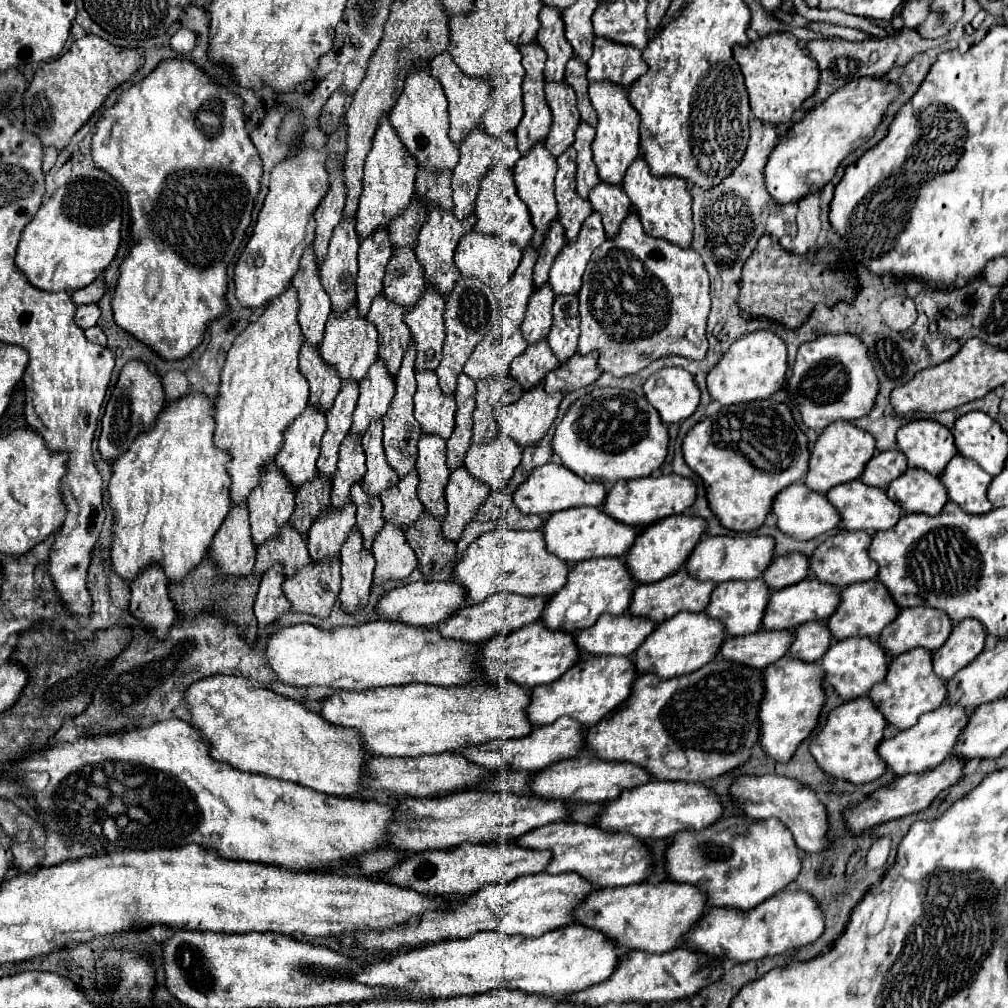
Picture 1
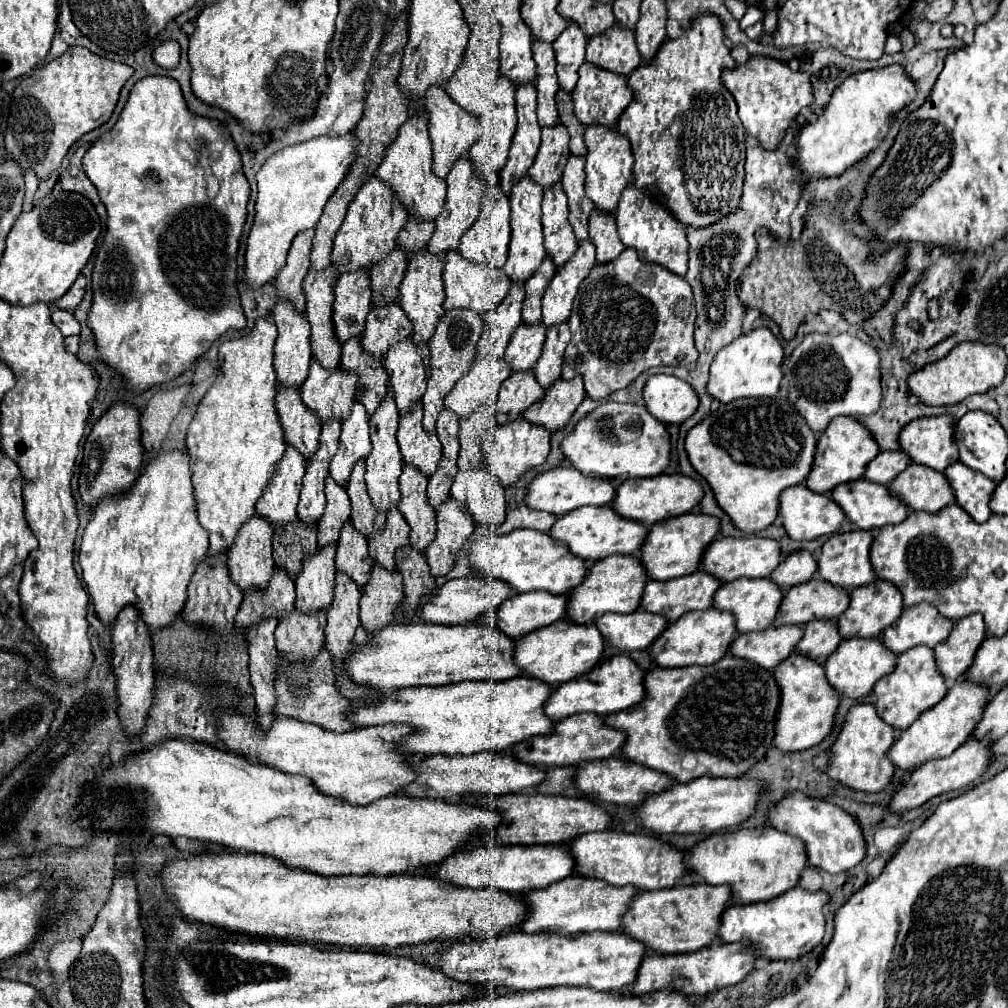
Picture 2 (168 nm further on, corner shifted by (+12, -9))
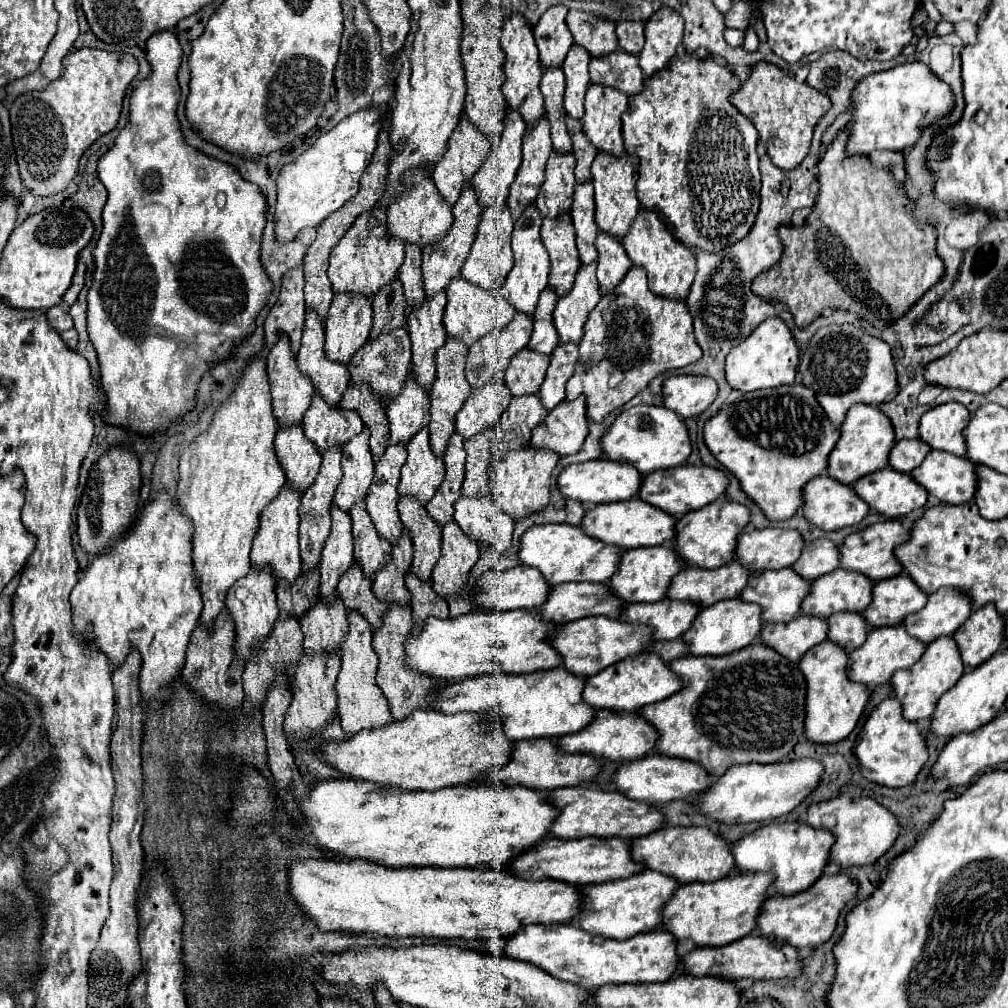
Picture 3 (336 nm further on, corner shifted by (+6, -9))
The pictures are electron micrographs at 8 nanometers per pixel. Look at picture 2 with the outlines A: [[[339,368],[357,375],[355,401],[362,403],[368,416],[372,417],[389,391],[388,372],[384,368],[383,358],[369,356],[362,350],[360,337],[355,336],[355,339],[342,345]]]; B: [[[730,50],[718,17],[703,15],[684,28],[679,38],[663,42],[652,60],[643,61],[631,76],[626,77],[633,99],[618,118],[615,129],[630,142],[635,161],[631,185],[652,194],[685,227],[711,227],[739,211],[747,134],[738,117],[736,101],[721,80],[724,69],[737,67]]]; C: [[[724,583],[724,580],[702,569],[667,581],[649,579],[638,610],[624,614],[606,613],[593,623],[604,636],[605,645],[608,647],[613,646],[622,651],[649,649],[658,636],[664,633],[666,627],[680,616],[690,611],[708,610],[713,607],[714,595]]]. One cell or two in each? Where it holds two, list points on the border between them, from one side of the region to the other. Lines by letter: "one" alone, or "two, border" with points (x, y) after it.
A: one
B: one
C: two, border (640, 607), (659, 613), (670, 623)

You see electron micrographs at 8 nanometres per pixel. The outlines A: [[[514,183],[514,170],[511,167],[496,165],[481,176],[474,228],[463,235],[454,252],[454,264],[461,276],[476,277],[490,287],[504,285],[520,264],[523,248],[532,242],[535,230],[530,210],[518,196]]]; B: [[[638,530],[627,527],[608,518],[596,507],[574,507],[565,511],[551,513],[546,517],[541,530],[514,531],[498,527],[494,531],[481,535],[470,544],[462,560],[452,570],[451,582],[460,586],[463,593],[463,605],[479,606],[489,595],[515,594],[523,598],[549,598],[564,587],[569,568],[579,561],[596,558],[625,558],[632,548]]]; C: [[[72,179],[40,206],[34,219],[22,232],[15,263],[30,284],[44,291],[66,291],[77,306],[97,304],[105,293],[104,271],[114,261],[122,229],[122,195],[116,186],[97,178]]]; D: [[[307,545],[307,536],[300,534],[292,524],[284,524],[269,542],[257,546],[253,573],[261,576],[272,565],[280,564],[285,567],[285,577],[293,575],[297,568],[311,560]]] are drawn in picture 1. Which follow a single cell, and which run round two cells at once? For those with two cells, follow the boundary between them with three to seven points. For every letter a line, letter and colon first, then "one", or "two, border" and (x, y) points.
A: two, border (472, 228), (501, 236), (507, 241), (515, 242), (522, 248)
B: two, border (541, 529), (545, 548), (570, 566)
C: two, border (101, 275), (85, 286), (76, 288), (71, 293)
D: one

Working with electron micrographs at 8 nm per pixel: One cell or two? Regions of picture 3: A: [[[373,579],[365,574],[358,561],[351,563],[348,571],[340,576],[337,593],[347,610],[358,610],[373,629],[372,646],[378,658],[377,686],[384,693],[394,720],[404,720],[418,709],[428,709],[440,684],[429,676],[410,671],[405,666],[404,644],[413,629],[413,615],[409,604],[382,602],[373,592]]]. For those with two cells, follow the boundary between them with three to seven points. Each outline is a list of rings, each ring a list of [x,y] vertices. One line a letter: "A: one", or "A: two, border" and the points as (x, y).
A: two, border (387, 603), (386, 611), (381, 616), (379, 624), (373, 629)

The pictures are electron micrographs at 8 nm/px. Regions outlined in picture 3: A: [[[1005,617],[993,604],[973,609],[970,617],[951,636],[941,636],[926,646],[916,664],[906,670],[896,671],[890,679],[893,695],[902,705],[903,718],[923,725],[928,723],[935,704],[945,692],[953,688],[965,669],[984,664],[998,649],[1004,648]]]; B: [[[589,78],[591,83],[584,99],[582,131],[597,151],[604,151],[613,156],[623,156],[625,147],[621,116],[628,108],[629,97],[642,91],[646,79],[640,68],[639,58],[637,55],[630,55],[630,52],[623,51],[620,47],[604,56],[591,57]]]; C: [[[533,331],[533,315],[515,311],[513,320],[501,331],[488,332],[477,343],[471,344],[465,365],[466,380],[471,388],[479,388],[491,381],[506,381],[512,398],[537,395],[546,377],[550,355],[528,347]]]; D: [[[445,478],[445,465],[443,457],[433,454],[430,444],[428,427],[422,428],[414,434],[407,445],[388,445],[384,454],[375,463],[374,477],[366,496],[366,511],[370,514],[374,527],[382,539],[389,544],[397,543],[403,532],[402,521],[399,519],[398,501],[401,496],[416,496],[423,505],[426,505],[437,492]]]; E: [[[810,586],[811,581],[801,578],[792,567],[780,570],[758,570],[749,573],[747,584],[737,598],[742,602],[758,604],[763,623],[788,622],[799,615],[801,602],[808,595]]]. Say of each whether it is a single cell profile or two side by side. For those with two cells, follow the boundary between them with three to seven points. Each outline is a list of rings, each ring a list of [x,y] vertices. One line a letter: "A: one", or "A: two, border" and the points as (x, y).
A: two, border (951, 636), (957, 652), (965, 668)
B: two, border (591, 83), (613, 86), (628, 97)
C: two, border (527, 345), (519, 350), (509, 361), (504, 372), (504, 379)
D: two, border (407, 445), (406, 458), (401, 466), (399, 483), (397, 485), (397, 491), (401, 495)
E: one

